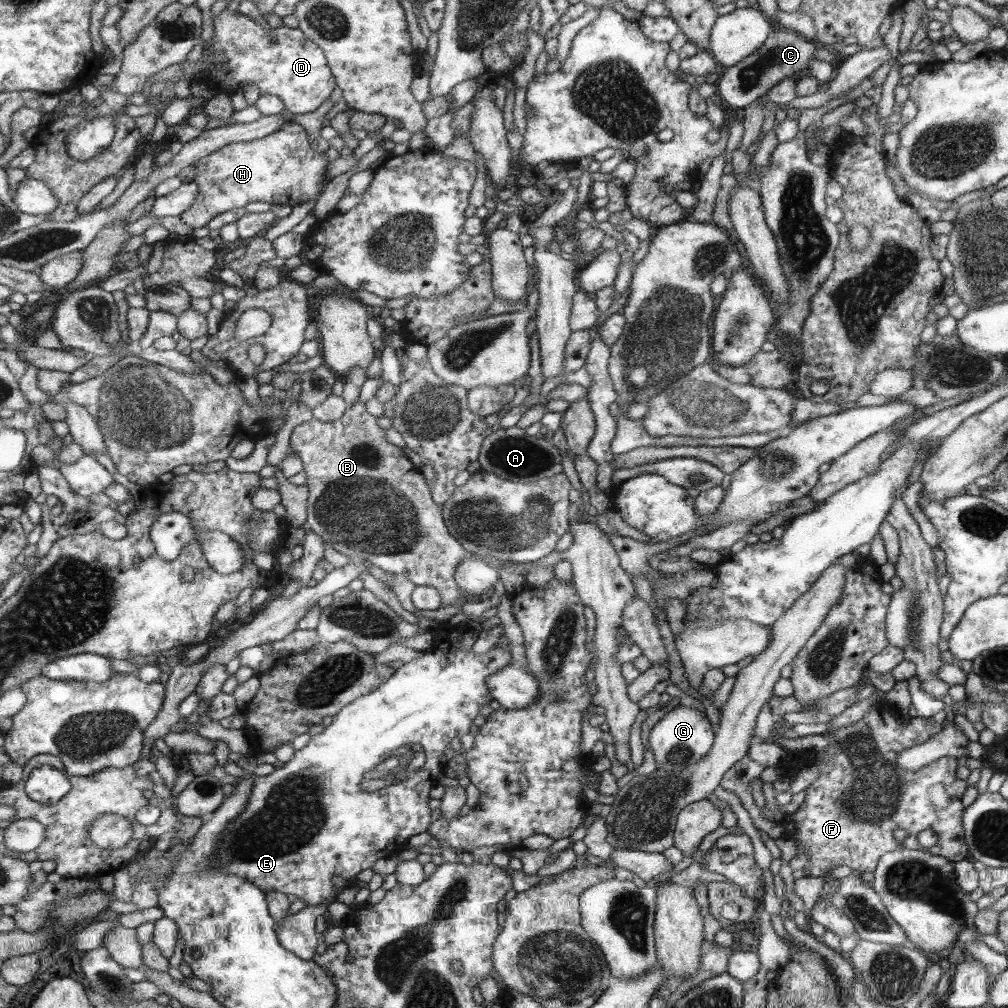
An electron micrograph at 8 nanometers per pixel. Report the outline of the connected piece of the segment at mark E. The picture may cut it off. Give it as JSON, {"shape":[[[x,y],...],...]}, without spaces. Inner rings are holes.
{"shape":[[[448,622],[439,623],[439,626],[431,630],[434,635],[434,642],[432,646],[426,650],[422,650],[422,656],[415,660],[404,663],[403,666],[396,669],[396,672],[378,689],[373,690],[371,693],[365,694],[363,697],[357,698],[350,705],[344,706],[339,710],[338,716],[330,726],[325,726],[324,731],[319,734],[312,735],[308,745],[304,746],[300,750],[294,751],[294,756],[290,761],[285,764],[276,765],[276,770],[268,776],[255,776],[255,784],[252,789],[251,797],[248,798],[248,804],[246,810],[234,818],[228,827],[223,831],[220,836],[220,842],[216,852],[212,852],[211,858],[208,858],[208,863],[212,865],[214,871],[220,871],[228,875],[238,875],[242,878],[247,878],[252,884],[259,886],[263,891],[274,889],[275,891],[283,892],[284,894],[294,894],[296,898],[304,900],[308,905],[316,905],[328,901],[328,898],[332,896],[332,874],[340,875],[345,879],[352,879],[352,876],[356,876],[358,872],[362,870],[368,870],[373,868],[373,865],[379,858],[386,858],[384,850],[390,850],[394,848],[394,844],[406,844],[406,840],[414,834],[420,834],[420,832],[426,832],[429,829],[430,822],[432,822],[432,809],[428,805],[430,798],[430,789],[433,786],[438,785],[438,775],[442,766],[440,766],[440,754],[444,752],[444,748],[450,744],[450,740],[454,736],[460,736],[460,734],[466,734],[472,726],[472,720],[480,714],[480,706],[486,706],[488,708],[490,701],[492,700],[491,690],[488,677],[492,676],[492,673],[496,673],[498,669],[504,668],[504,665],[511,664],[513,662],[510,654],[509,642],[506,641],[505,645],[501,645],[500,648],[491,648],[484,654],[475,654],[472,650],[467,652],[463,649],[462,639],[463,634],[466,632],[466,625],[452,626]],[[406,744],[420,744],[424,748],[424,754],[426,757],[426,764],[419,771],[406,777],[405,779],[394,780],[392,783],[376,792],[362,791],[360,782],[364,780],[365,774],[374,773],[376,766],[381,762],[384,762],[386,758],[394,756],[394,750],[404,746]]]}

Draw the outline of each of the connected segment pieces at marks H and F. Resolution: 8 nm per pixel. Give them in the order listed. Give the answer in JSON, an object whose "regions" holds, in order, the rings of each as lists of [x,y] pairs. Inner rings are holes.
{"regions":[[[[290,122],[272,132],[269,136],[253,142],[236,142],[226,144],[223,148],[212,152],[212,155],[200,158],[194,165],[198,184],[198,196],[194,204],[180,215],[180,220],[188,224],[192,229],[207,226],[214,216],[222,212],[242,211],[249,202],[268,202],[268,204],[281,204],[284,206],[296,206],[304,204],[320,194],[320,188],[324,186],[324,172],[328,167],[326,154],[314,152],[308,146],[307,131],[300,123]]],[[[884,698],[868,709],[862,719],[842,727],[830,727],[824,732],[826,738],[832,743],[828,744],[822,751],[814,751],[816,754],[828,756],[823,764],[816,764],[820,769],[818,778],[814,780],[805,790],[806,798],[801,807],[795,813],[788,813],[787,816],[777,825],[781,831],[788,832],[790,838],[798,840],[800,846],[808,856],[808,863],[802,869],[796,870],[794,876],[800,878],[820,877],[825,871],[829,872],[840,865],[849,866],[853,870],[862,872],[874,872],[879,864],[880,857],[890,850],[904,846],[912,850],[920,850],[917,834],[921,830],[932,830],[938,834],[938,842],[928,848],[932,854],[940,854],[953,863],[969,858],[968,844],[964,842],[964,826],[962,826],[962,815],[964,805],[961,802],[961,795],[964,794],[968,781],[962,781],[960,774],[956,774],[958,758],[954,756],[942,756],[937,761],[931,762],[917,772],[903,770],[898,765],[898,755],[903,750],[912,746],[918,746],[930,740],[934,734],[942,730],[944,720],[951,716],[948,710],[937,712],[930,718],[920,716],[904,719],[889,702]],[[940,790],[946,790],[948,794],[948,806],[940,806],[936,802],[936,794]],[[903,828],[908,831],[908,837],[898,844],[894,837],[894,831]]]]}

